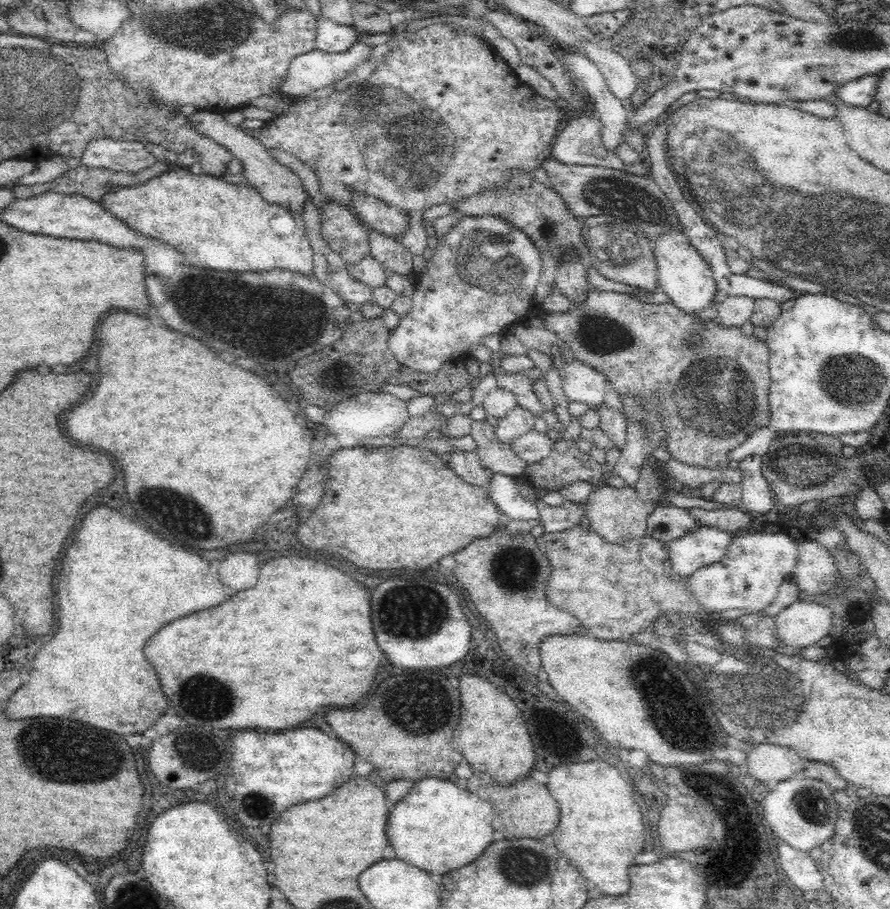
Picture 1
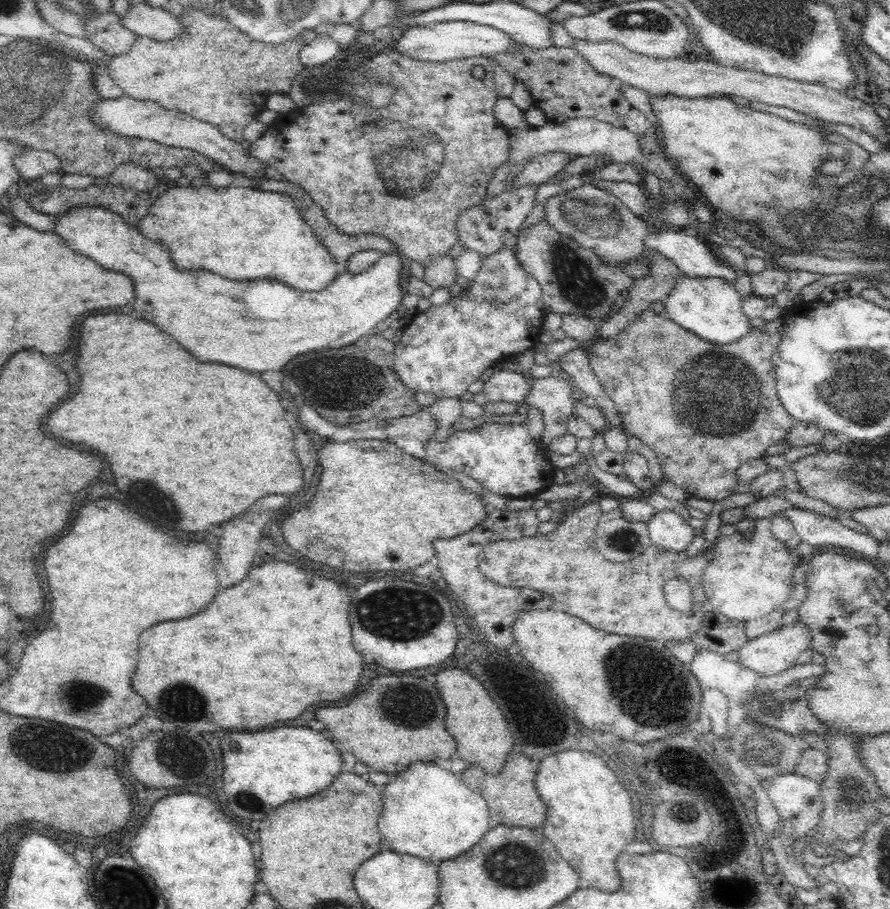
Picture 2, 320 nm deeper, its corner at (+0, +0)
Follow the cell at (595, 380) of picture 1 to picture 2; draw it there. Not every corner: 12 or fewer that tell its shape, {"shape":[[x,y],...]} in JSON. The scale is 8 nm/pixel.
{"shape":[[559,376],[536,378],[524,402],[539,410],[539,444],[567,433],[572,388]]}

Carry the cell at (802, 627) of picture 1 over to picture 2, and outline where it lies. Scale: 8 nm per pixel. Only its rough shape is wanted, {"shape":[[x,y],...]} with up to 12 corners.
{"shape":[[795,623],[747,640],[738,665],[771,676],[796,664],[810,644]]}

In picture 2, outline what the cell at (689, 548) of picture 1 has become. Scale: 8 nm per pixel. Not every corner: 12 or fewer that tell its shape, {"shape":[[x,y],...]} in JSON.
{"shape":[[673,510],[646,522],[651,544],[685,550],[699,533]]}

